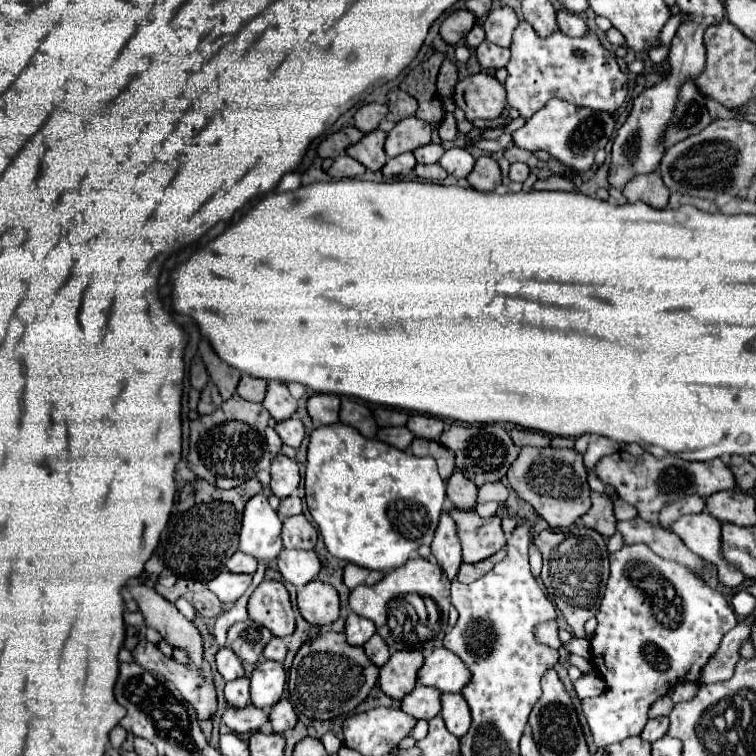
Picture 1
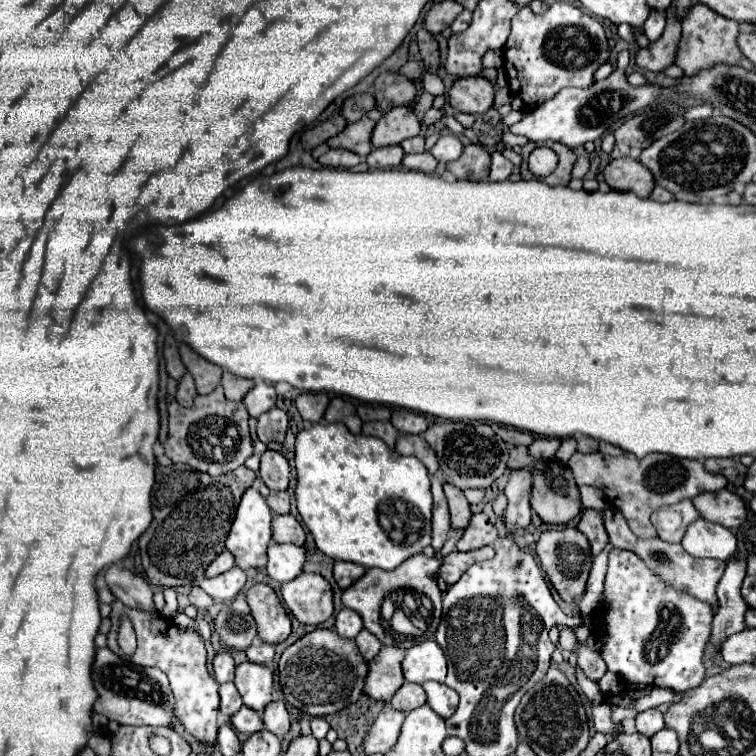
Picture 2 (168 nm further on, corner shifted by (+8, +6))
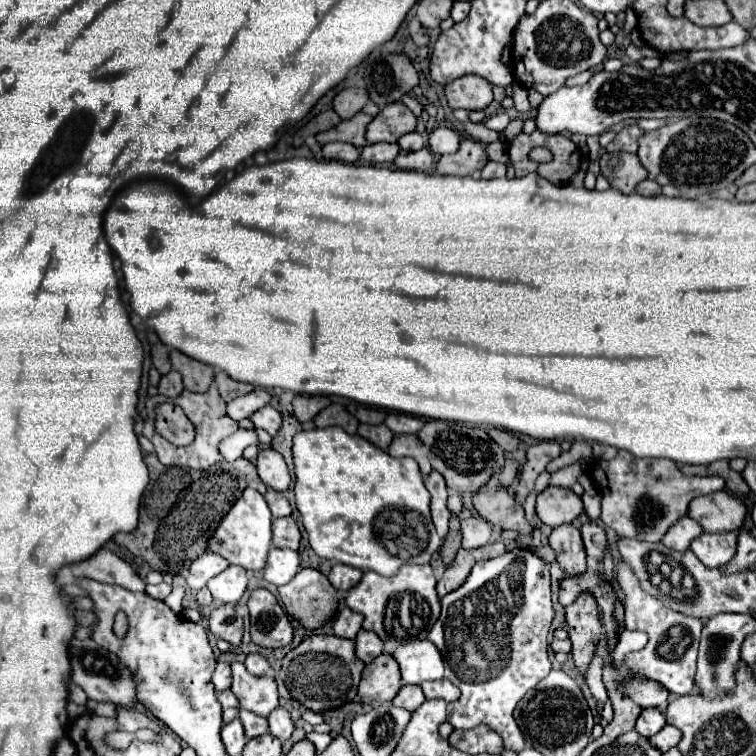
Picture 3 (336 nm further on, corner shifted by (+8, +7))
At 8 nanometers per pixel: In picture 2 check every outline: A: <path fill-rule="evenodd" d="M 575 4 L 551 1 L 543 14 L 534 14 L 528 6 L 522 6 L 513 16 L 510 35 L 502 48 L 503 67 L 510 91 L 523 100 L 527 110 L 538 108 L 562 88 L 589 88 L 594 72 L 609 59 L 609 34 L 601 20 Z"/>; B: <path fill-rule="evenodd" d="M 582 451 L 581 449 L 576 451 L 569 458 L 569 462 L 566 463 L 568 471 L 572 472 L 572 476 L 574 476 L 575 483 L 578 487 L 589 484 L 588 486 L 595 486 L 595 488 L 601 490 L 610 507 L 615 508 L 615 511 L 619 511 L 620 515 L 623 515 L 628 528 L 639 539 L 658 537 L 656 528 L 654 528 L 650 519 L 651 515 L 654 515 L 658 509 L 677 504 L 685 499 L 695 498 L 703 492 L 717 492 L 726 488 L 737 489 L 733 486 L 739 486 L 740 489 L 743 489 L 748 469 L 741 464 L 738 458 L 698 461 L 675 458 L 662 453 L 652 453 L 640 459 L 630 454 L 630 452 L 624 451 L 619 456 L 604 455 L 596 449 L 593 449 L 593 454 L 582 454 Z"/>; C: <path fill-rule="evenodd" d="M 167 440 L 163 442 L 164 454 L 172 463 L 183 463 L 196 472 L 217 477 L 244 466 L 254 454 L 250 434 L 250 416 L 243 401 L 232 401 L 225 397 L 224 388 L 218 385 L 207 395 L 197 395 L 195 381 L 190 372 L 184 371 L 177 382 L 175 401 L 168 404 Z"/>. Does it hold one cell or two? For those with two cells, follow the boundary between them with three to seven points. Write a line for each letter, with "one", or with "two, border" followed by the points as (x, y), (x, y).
A: one
B: two, border (702, 461), (702, 465), (708, 471), (721, 474), (727, 480), (729, 487)
C: two, border (197, 395), (189, 406), (180, 405), (175, 401)

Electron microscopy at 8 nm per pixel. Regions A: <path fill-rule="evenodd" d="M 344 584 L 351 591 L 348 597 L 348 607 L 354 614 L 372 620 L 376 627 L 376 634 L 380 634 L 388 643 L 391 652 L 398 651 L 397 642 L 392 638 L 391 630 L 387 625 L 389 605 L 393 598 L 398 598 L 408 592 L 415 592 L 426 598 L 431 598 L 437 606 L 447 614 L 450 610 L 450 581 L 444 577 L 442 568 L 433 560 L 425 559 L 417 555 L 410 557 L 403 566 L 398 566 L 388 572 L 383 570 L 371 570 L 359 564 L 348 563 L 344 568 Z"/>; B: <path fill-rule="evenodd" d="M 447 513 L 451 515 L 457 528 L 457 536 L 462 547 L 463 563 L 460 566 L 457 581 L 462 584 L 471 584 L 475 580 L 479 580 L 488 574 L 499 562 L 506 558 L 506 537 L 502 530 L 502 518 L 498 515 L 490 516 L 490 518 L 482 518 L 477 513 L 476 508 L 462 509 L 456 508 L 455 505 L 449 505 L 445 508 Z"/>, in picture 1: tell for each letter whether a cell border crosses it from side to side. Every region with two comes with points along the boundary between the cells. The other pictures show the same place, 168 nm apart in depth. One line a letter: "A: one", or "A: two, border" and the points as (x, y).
A: two, border (387, 572), (378, 582), (372, 585), (357, 585), (351, 590)
B: two, border (504, 548), (497, 550), (489, 557), (480, 561), (463, 563)

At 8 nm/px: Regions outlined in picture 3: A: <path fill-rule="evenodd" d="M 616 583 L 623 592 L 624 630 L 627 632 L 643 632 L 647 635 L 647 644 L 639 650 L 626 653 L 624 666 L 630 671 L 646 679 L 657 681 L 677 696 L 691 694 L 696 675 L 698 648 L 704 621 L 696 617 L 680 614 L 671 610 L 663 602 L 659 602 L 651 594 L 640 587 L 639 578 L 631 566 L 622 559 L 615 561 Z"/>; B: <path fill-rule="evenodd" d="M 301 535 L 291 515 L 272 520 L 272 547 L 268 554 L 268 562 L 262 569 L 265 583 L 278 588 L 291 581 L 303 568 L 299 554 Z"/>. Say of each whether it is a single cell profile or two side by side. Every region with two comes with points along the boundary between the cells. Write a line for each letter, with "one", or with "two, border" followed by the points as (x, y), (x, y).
A: one
B: two, border (272, 546), (291, 548), (298, 552)

